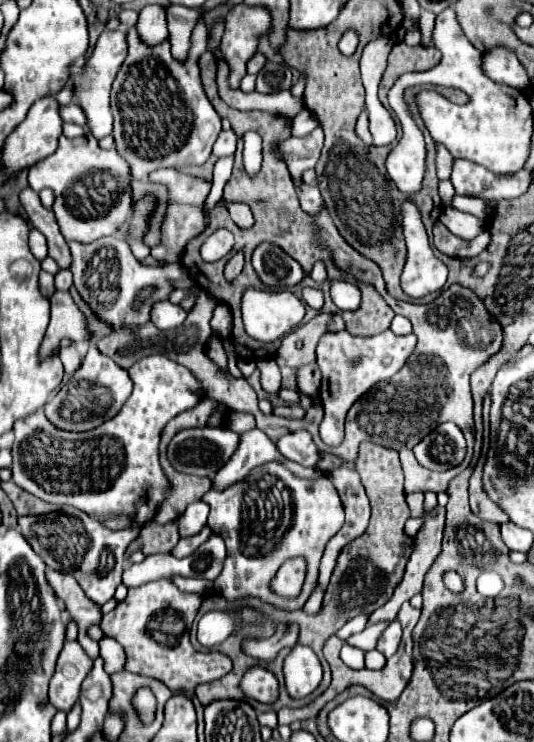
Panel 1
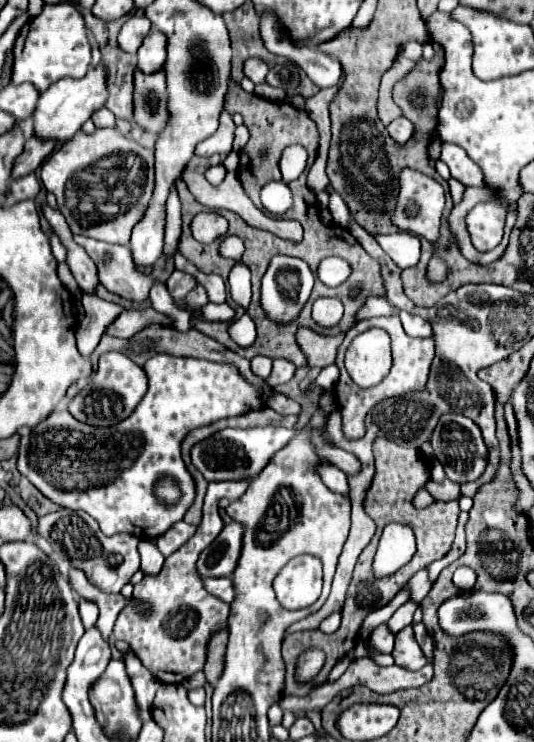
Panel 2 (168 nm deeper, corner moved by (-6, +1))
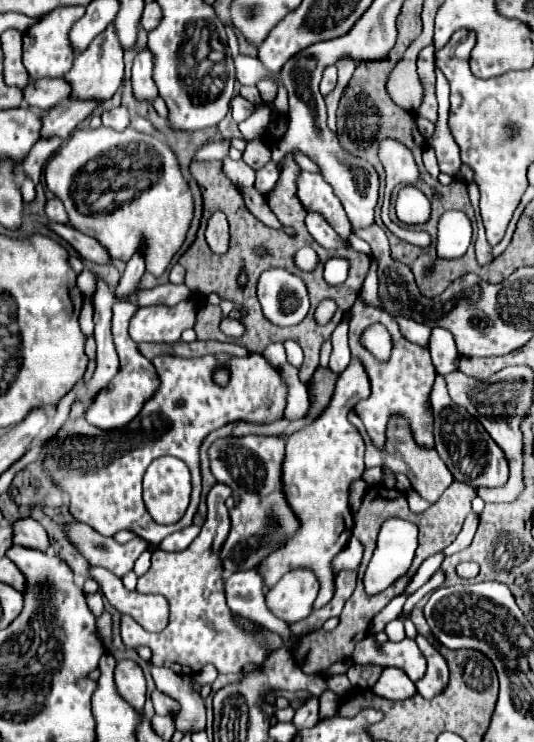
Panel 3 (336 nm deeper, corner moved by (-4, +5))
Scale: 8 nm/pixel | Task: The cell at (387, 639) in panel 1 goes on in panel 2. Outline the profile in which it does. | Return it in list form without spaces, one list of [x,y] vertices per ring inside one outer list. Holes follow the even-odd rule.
[[[405,627],[403,631],[397,633],[393,657],[395,657],[395,665],[399,665],[403,669],[409,669],[409,671],[417,671],[427,663],[423,651],[419,649],[419,645],[417,645],[417,641],[413,637],[411,627]]]

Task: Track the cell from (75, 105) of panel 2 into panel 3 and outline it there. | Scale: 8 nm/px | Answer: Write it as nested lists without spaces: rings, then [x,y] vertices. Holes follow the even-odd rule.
[[[109,25],[101,35],[93,39],[93,43],[75,57],[73,67],[63,75],[65,81],[71,85],[69,99],[81,101],[107,101],[119,89],[123,81],[123,49],[115,35],[115,27]]]

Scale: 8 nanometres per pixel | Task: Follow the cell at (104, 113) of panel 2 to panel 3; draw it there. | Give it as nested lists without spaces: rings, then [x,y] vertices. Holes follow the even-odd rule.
[[[115,107],[111,111],[103,111],[101,113],[101,119],[103,119],[103,125],[105,127],[111,127],[111,129],[125,129],[129,125],[129,113],[125,107]]]

